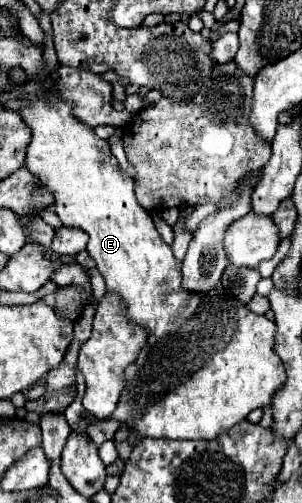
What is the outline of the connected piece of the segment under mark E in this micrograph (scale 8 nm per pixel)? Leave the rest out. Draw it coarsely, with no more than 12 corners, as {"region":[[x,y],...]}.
{"region":[[57,84],[25,166],[149,330],[111,418],[213,440],[285,382],[275,322],[181,290],[109,142]]}

